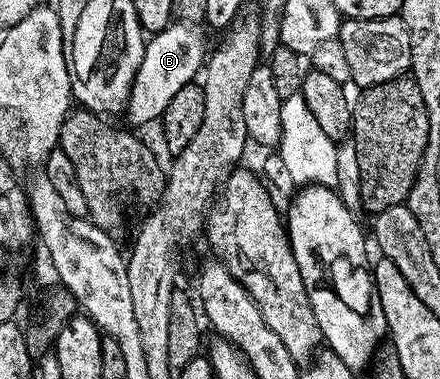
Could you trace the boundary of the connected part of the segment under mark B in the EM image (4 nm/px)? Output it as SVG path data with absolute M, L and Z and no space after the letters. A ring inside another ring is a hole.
M182 20L172 21L159 33L152 33L143 48L143 59L139 65L137 76L131 85L131 94L127 98L125 118L137 125L146 122L158 123L163 117L165 108L169 108L169 100L181 92L181 88L192 85L205 65L209 54L209 45L203 39L200 27Z

